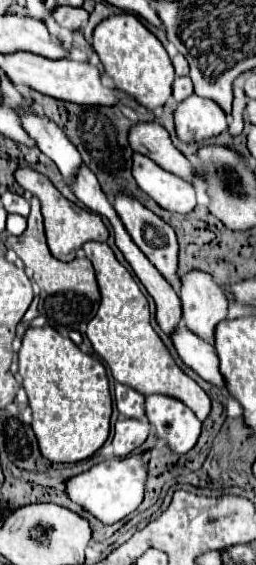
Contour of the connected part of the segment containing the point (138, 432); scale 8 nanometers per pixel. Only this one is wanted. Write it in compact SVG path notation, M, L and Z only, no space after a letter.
M121 417L115 423L115 435L111 441L115 457L127 457L147 439L147 435L149 435L149 421Z

